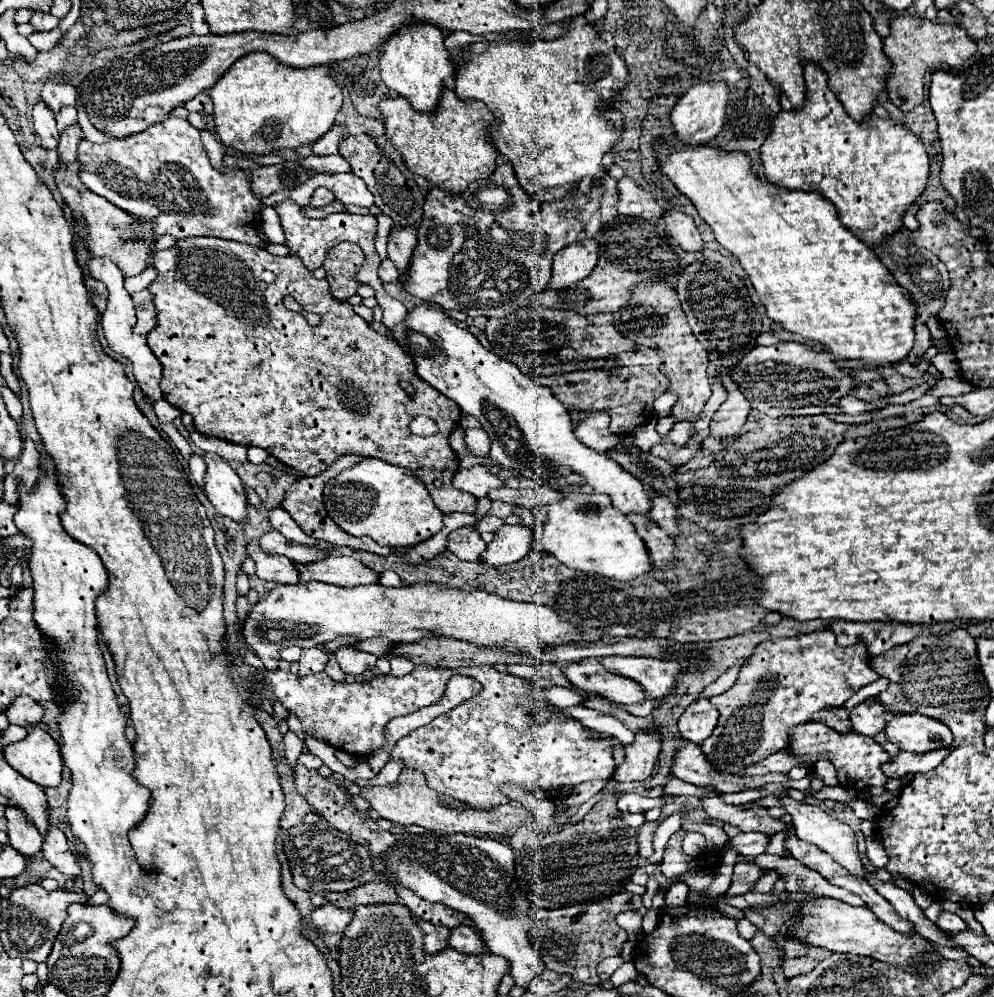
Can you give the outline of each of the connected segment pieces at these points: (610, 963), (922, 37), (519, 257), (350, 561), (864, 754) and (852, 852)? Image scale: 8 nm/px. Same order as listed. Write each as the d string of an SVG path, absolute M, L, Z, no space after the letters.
M608 957L598 965L598 977L602 981L608 981L612 977L612 973L624 965L624 957Z
M896 17L890 23L890 35L884 39L884 53L892 63L892 71L888 77L888 97L896 107L904 113L914 111L924 101L924 77L938 69L942 71L956 71L976 53L976 43L968 39L966 31L958 25L936 25L924 19L910 19Z
M510 163L496 167L494 175L468 185L464 193L444 193L432 189L424 203L424 217L418 227L418 247L412 257L412 267L404 289L424 301L436 303L444 311L456 309L468 317L504 317L512 311L530 305L532 297L546 289L552 275L552 257L578 241L578 233L584 229L574 217L560 217L558 211L570 207L574 193L552 205L540 205L540 201L528 197L518 185Z
M328 555L328 559L314 561L308 565L298 565L300 581L322 581L342 587L358 587L368 583L378 583L378 573L370 571L354 557Z
M810 721L810 723L800 725L796 731L792 731L792 739L790 739L788 747L790 747L790 751L796 751L796 755L808 753L810 755L808 767L814 765L818 755L824 755L826 759L830 759L838 771L838 783L848 789L864 791L870 787L884 787L890 779L882 773L882 765L890 759L890 755L882 749L882 745L878 745L872 737L866 737L866 735L838 733L830 727L826 727L824 723Z
M782 795L782 803L784 803L784 809L786 813L792 815L792 821L794 821L794 829L796 829L796 837L806 841L806 843L812 843L816 845L820 851L828 853L836 863L840 863L850 875L856 875L860 879L868 879L870 873L864 869L864 865L860 863L860 857L858 857L858 845L856 845L856 833L852 831L850 825L838 821L834 815L830 815L828 811L824 811L822 807L818 805L808 805L808 803L798 803L794 799L790 799L788 795Z

